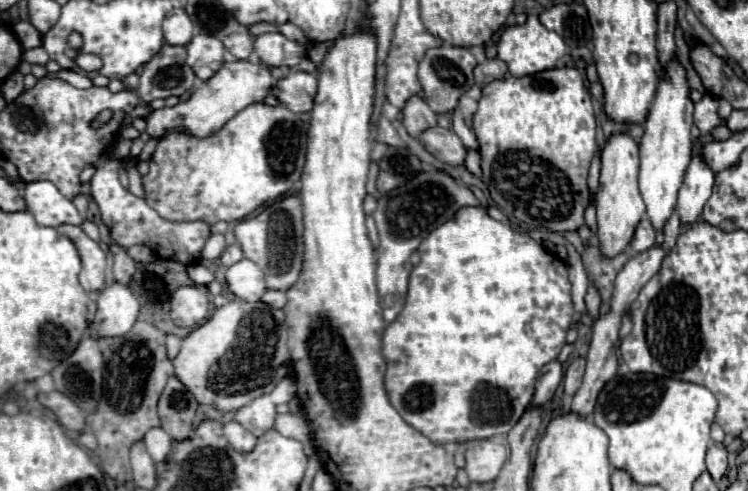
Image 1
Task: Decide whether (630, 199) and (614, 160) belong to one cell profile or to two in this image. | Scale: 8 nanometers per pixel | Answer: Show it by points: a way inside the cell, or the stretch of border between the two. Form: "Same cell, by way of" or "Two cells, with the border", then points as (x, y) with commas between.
Same cell, by way of (623, 180)

